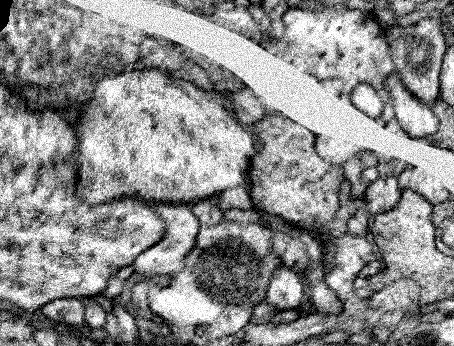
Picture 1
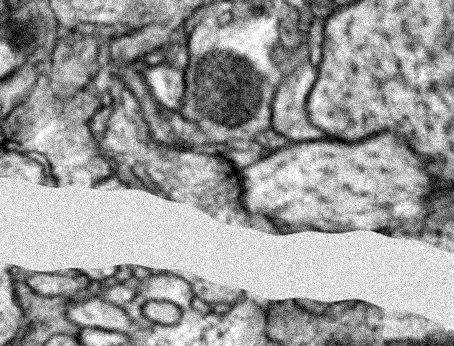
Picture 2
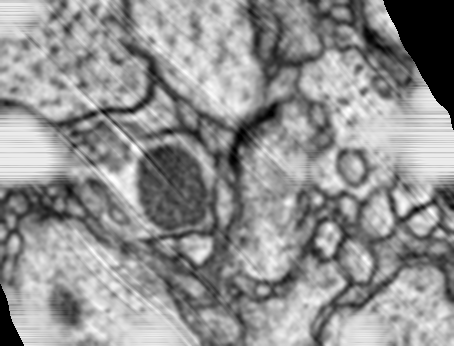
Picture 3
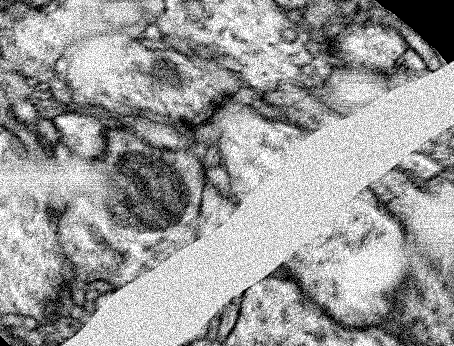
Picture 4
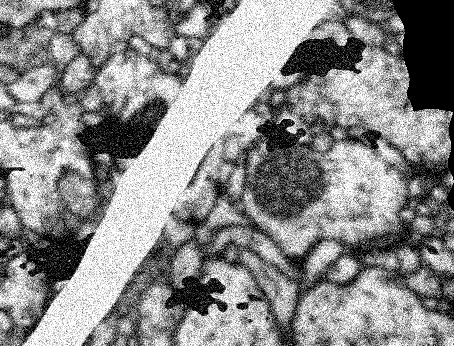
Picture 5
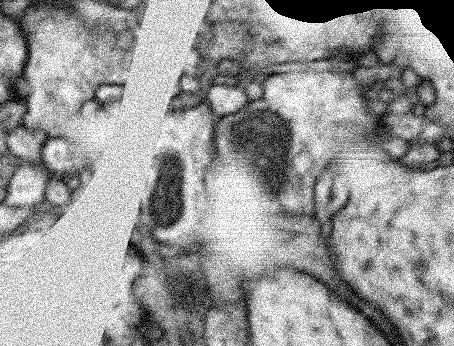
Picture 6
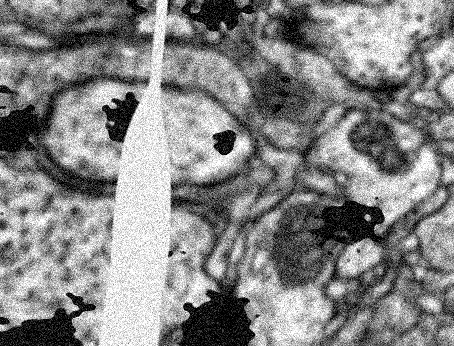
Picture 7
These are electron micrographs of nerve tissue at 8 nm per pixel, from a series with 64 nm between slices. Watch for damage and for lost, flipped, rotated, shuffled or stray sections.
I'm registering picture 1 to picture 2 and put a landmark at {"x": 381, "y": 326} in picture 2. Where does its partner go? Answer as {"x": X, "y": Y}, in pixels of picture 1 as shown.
{"x": 142, "y": 36}

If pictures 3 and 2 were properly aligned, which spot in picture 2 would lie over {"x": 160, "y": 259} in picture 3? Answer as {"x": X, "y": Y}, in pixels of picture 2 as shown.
{"x": 166, "y": 35}

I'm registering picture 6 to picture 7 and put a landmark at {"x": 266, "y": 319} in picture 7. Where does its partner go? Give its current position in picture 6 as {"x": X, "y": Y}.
{"x": 320, "y": 112}

